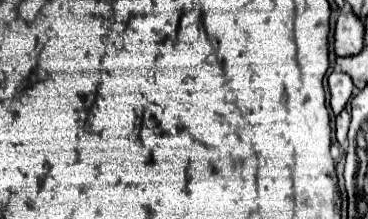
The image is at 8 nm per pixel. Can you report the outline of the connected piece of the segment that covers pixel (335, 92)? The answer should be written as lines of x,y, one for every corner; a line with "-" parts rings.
332,71
328,77
328,87
330,87
330,105
334,115
338,115
338,111
344,109
344,105
348,103
348,99
352,97
352,79
348,73
342,71

